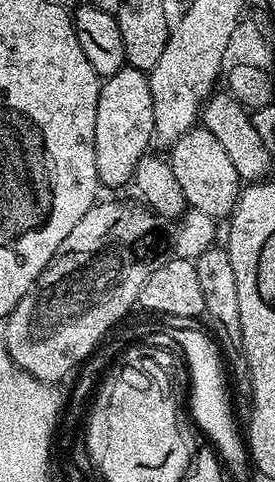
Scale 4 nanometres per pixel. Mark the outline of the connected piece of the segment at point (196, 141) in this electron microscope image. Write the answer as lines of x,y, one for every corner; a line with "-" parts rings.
197,126
175,140
170,145
170,152
174,178
178,178
178,186
182,186
185,205
194,210
202,210
202,214
213,218
231,217
240,200
242,181
226,150
222,150
222,142
218,142
218,138
214,138
208,128

